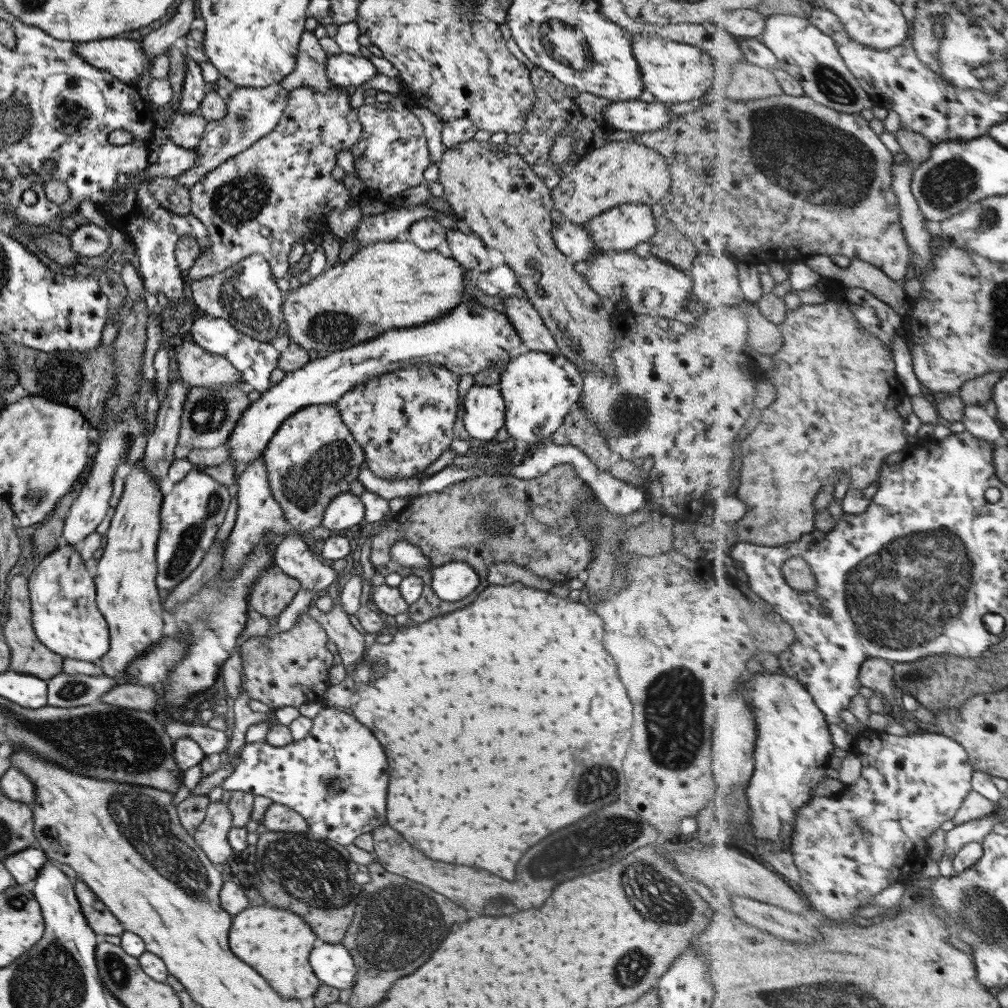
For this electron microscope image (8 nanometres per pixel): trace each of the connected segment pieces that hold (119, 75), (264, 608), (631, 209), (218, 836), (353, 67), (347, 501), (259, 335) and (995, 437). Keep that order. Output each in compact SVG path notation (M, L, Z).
M107 38L80 42L75 50L92 66L107 70L119 81L134 85L149 68L149 56L142 39Z
M272 564L251 588L249 606L269 619L278 618L300 588L299 580L284 574L279 566Z
M629 203L588 220L582 228L600 251L626 252L656 234L656 219L650 205Z
M210 802L206 817L193 830L195 843L207 854L207 857L217 867L228 862L233 848L227 839L229 830L233 827L229 806L224 802Z
M338 53L329 55L327 60L327 77L336 87L358 87L372 80L378 73L368 57L362 55Z
M348 492L332 497L324 511L321 525L324 528L343 533L346 529L356 526L364 519L364 515L364 503L360 497Z
M260 255L242 260L222 273L200 280L187 280L187 293L194 304L210 319L224 319L238 332L268 343L282 332L282 296L276 285L277 277Z
M968 406L966 418L963 422L966 430L975 434L978 438L996 442L1003 442L1005 430L991 410L984 406Z

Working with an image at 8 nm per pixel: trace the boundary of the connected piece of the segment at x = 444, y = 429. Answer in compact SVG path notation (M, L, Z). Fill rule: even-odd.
M412 363L401 369L394 369L393 371L375 376L368 380L367 383L357 384L352 390L345 392L336 402L336 408L339 410L340 416L344 424L349 428L354 440L363 448L366 467L376 476L385 478L386 480L396 480L397 478L410 478L418 474L422 474L432 462L438 460L444 450L451 446L454 439L453 427L456 422L458 414L458 382L460 376L455 372L448 370L446 367L440 365L433 365L430 363L420 363L419 365Z

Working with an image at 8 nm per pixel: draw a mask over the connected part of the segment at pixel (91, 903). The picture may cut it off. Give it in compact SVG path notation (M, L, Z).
M76 878L75 895L90 928L100 937L106 934L120 936L125 930L120 921L105 907L105 904L88 888L88 885Z

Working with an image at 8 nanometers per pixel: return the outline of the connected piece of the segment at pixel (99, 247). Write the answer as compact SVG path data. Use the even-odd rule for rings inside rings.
M89 223L69 232L68 237L74 253L82 257L94 258L106 253L110 246L111 236L100 226Z

